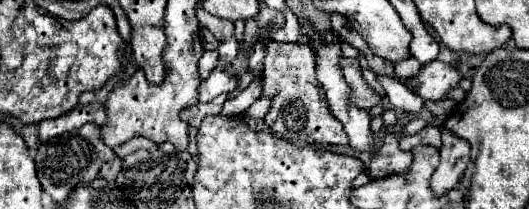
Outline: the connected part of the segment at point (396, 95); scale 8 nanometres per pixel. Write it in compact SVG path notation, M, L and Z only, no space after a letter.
M376 74L376 80L384 88L384 92L386 92L392 106L402 108L404 112L412 112L412 114L420 112L420 108L424 106L422 98L416 98L416 94L412 94L402 82L398 82L390 76L382 76L382 74Z

